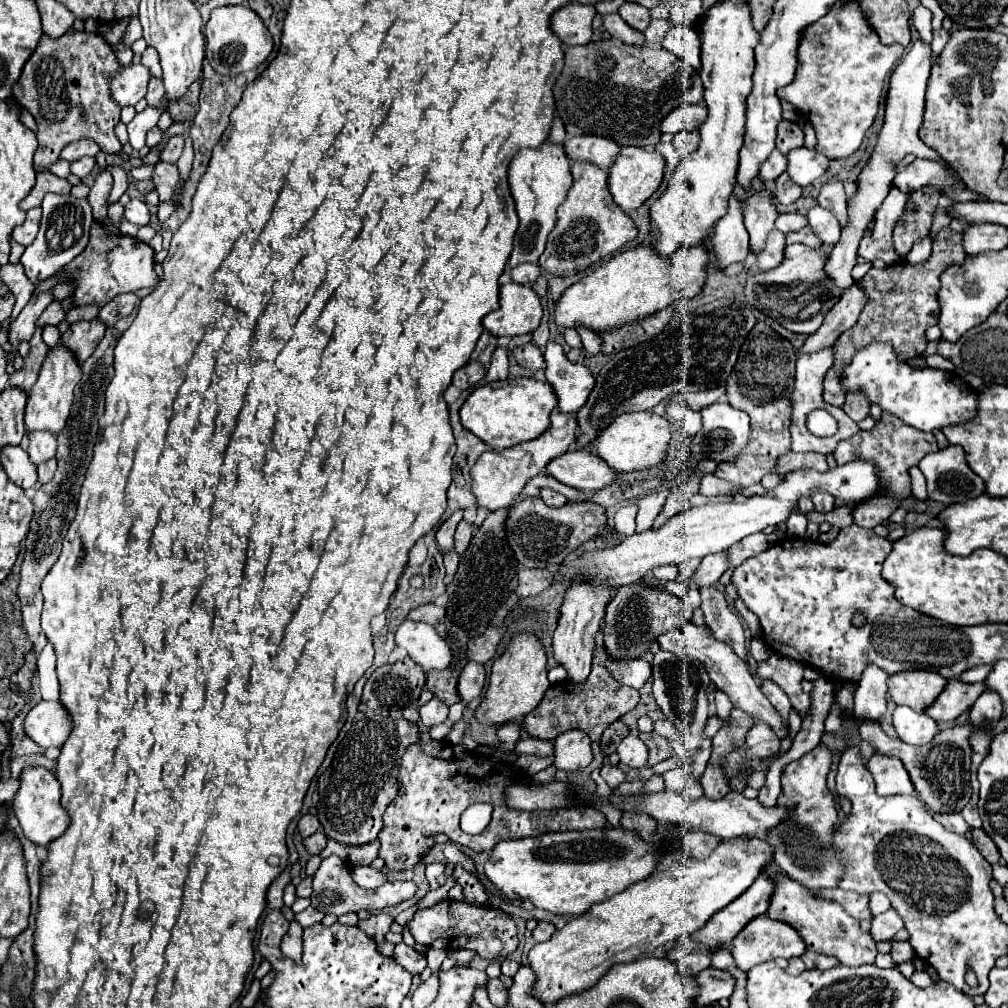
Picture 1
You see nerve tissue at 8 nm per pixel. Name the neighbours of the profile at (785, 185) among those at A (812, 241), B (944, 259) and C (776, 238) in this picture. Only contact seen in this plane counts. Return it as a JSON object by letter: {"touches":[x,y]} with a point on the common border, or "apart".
{"A":"apart","B":"apart","C":"apart"}

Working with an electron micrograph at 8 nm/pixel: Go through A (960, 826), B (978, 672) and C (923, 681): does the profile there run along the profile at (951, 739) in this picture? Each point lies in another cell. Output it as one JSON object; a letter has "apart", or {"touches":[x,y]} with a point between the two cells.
{"A":{"touches":[946,813]},"B":"apart","C":"apart"}

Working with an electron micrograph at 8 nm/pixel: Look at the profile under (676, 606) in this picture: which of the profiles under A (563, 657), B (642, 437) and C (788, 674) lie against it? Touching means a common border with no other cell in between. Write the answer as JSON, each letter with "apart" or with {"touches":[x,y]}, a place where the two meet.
{"A":{"touches":[605,612]},"B":"apart","C":"apart"}

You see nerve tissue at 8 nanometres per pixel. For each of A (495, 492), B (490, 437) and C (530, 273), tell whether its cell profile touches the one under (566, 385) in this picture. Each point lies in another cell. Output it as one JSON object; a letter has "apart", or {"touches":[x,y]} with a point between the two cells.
{"A":{"touches":[564,412]},"B":{"touches":[553,390]},"C":"apart"}

